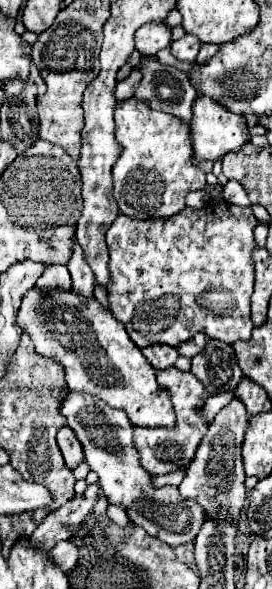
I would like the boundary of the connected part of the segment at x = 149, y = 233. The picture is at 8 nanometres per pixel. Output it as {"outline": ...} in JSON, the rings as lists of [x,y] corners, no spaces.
{"outline":[[[222,198],[210,200],[202,208],[186,206],[182,212],[174,214],[170,220],[138,220],[138,218],[130,218],[130,216],[120,214],[106,232],[106,242],[108,242],[108,248],[110,248],[110,274],[112,274],[112,280],[110,280],[106,290],[108,290],[108,296],[110,296],[108,298],[110,310],[112,310],[114,318],[120,320],[126,326],[126,332],[132,338],[132,342],[138,348],[146,348],[146,346],[152,346],[152,344],[180,346],[182,342],[186,342],[188,338],[192,338],[198,332],[204,332],[210,338],[216,338],[216,340],[222,340],[222,342],[228,342],[228,344],[234,344],[238,340],[250,340],[250,334],[252,334],[252,328],[254,328],[254,322],[250,318],[250,296],[252,296],[252,286],[254,286],[252,250],[256,248],[254,226],[256,226],[256,216],[252,214],[250,208],[230,204]]]}

